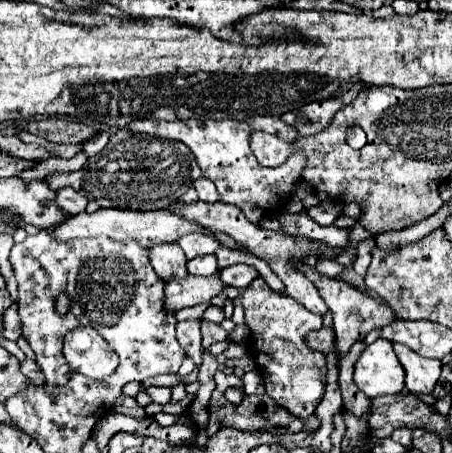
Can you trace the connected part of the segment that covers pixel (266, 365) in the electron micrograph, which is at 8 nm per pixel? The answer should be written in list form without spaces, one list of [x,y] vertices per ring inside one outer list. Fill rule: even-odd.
[[[257,277],[243,291],[241,303],[245,309],[247,327],[251,329],[247,353],[251,353],[257,361],[267,395],[273,397],[285,409],[289,409],[295,417],[307,419],[315,413],[321,399],[321,391],[325,389],[325,357],[319,351],[307,349],[305,335],[309,331],[321,329],[323,317],[307,311],[295,299],[271,291],[261,277]]]

